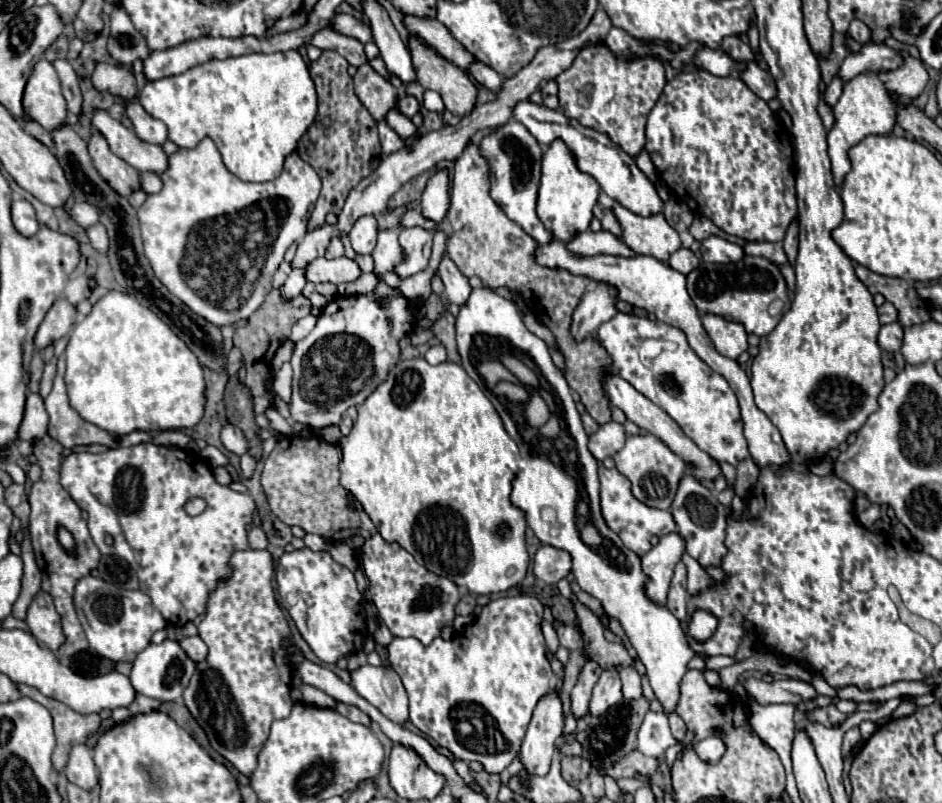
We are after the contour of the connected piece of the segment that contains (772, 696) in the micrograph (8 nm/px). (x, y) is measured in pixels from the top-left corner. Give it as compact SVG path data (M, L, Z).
M747 678L743 680L743 688L747 696L759 704L799 704L817 694L809 682L793 678L777 680L771 684L757 678Z

